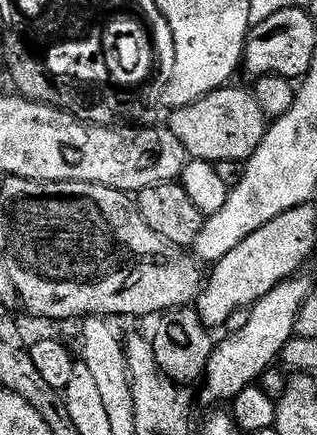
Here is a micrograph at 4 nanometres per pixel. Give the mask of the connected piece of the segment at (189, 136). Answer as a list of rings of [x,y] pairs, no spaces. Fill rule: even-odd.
[[[235,86],[220,87],[201,101],[183,107],[180,111],[170,112],[169,130],[175,134],[177,141],[181,141],[181,145],[185,145],[191,159],[204,159],[213,164],[221,161],[246,161],[255,152],[257,145],[261,145],[269,120],[254,94]]]

